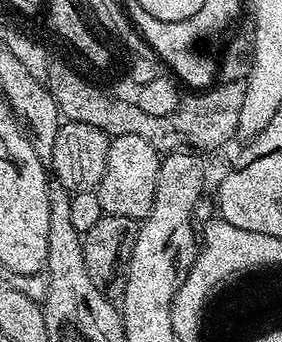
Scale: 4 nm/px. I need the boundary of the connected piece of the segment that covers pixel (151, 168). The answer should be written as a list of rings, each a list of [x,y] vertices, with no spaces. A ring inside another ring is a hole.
[[[114,136],[111,137],[108,152],[106,153],[106,169],[100,178],[99,187],[95,188],[96,196],[100,202],[100,209],[103,214],[126,217],[130,221],[143,221],[152,212],[152,202],[156,196],[158,185],[158,173],[160,172],[161,152],[156,150],[146,137]]]

